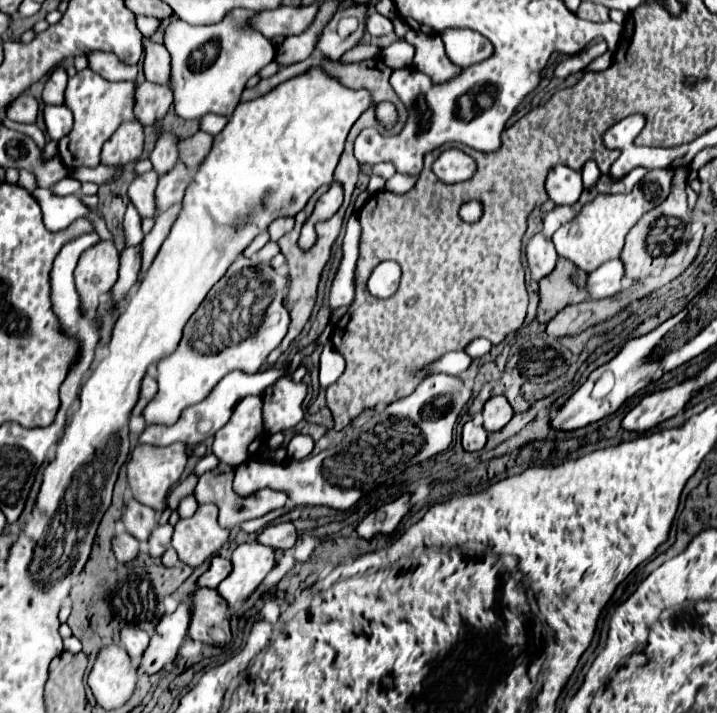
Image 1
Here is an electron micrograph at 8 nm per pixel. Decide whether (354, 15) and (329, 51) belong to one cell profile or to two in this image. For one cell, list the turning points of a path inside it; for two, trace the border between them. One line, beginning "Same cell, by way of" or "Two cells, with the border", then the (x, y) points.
Same cell, by way of (360, 28), (353, 37), (332, 51)

